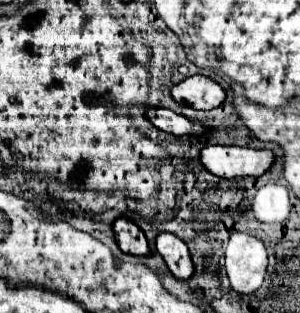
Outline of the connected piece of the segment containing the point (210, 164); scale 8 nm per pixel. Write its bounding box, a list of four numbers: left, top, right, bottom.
[201,146,273,178]

